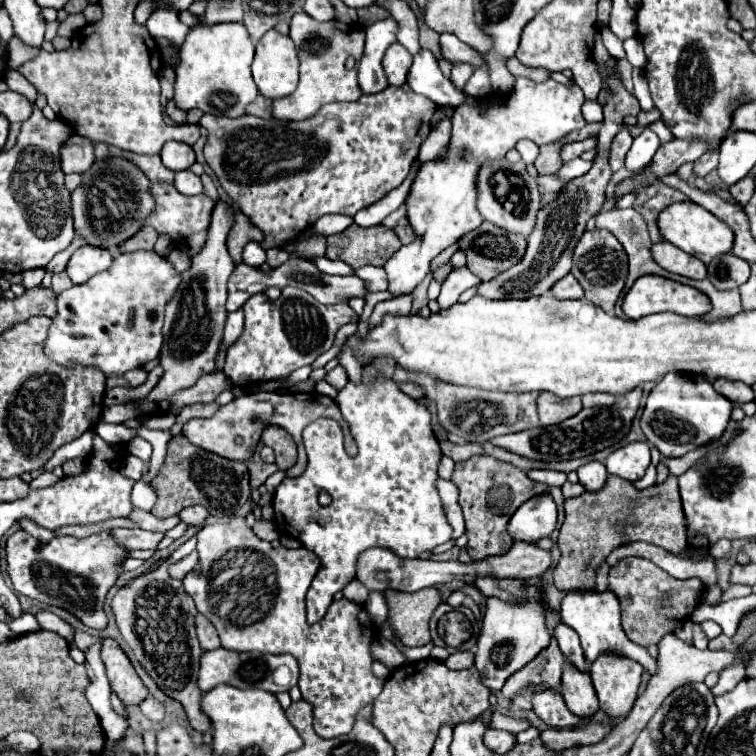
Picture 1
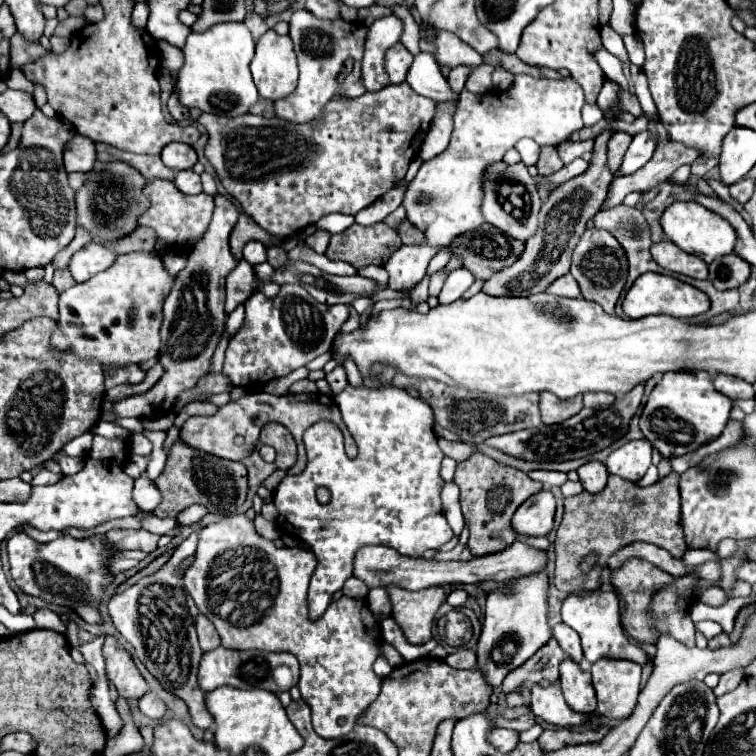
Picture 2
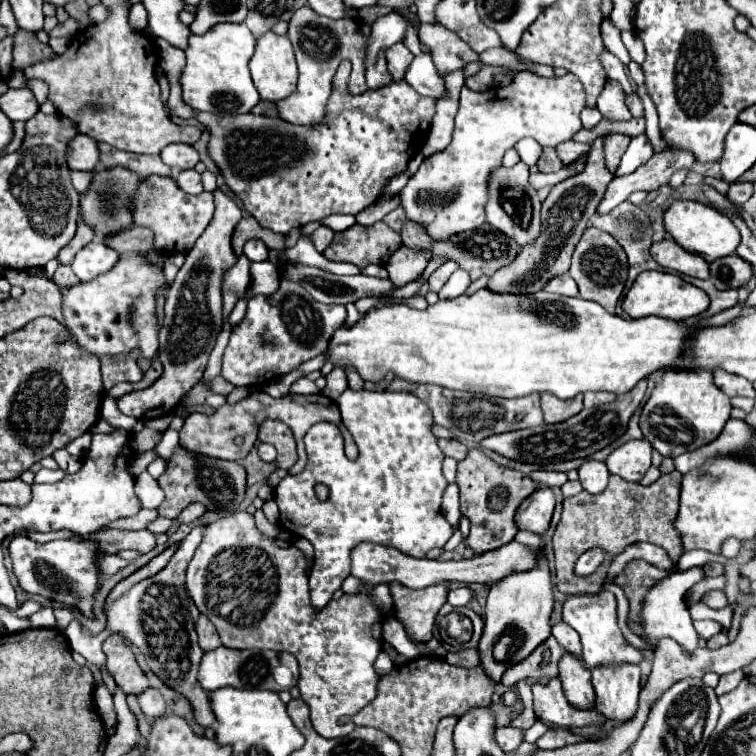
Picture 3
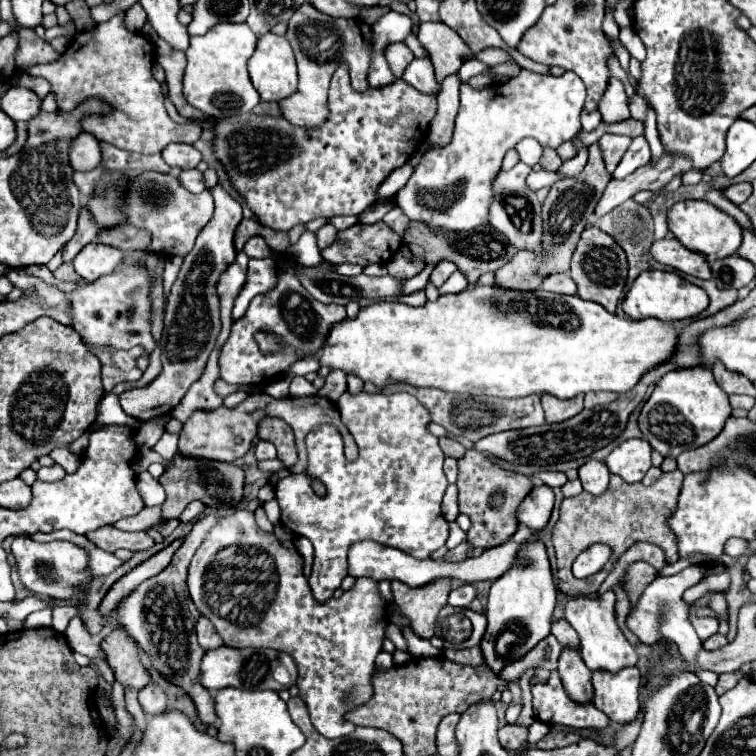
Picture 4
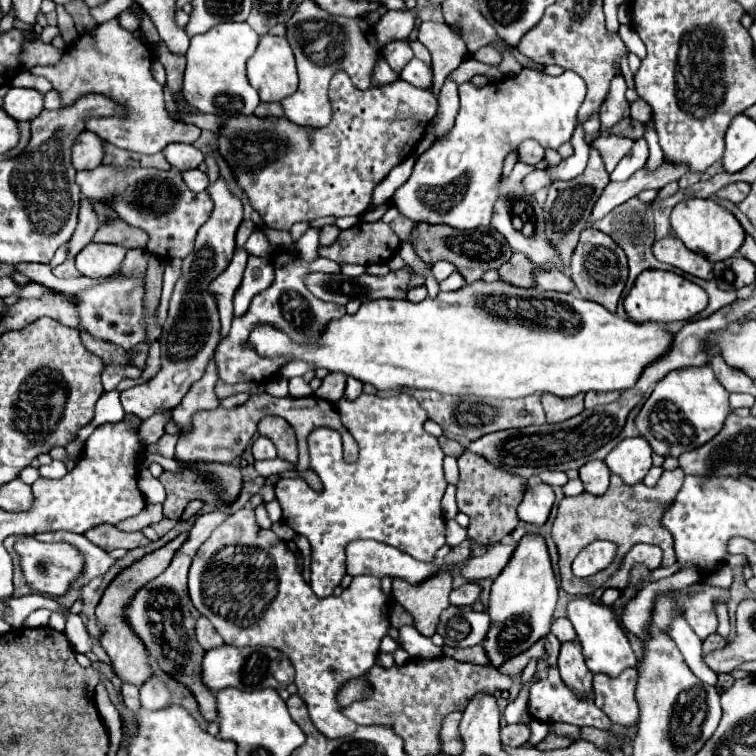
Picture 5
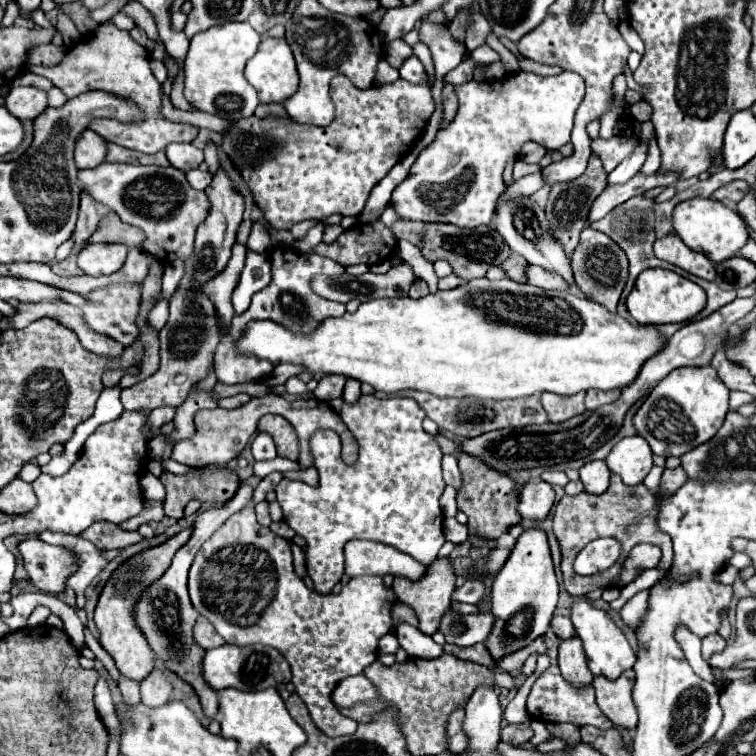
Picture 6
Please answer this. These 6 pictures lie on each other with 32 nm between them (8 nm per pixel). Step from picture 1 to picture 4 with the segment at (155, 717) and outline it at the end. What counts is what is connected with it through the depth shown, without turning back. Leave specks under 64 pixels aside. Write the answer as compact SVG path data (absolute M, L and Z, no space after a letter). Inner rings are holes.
M150 682L148 686L144 686L144 690L140 690L140 706L150 712L150 714L156 714L156 712L162 712L166 710L166 692L156 684L156 682Z

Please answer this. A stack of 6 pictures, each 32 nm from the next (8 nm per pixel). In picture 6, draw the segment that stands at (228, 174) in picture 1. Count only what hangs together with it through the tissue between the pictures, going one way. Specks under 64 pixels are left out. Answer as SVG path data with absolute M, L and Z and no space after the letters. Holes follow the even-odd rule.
M334 76L332 82L330 82L330 96L334 100L334 106L336 106L336 118L332 120L330 126L308 126L308 124L300 124L300 122L294 122L294 120L286 120L286 118L264 118L264 120L258 120L256 116L250 116L250 118L240 118L236 128L232 128L230 132L226 132L224 136L224 152L232 158L232 162L240 168L244 180L248 182L252 194L254 194L254 200L256 204L264 210L264 216L266 220L276 228L276 230L290 230L294 224L302 222L302 220L310 220L310 218L328 218L330 214L342 214L342 216L358 216L364 208L364 202L370 194L370 190L390 172L390 168L402 160L408 150L412 148L412 144L420 138L420 134L424 132L426 128L426 122L428 118L432 116L434 112L434 100L430 96L430 86L428 82L420 82L420 84L412 84L412 82L404 82L402 78L398 78L396 82L392 84L384 84L384 86L372 86L372 88L366 88L366 90L360 90L356 86L352 86L352 82L346 78L346 76Z

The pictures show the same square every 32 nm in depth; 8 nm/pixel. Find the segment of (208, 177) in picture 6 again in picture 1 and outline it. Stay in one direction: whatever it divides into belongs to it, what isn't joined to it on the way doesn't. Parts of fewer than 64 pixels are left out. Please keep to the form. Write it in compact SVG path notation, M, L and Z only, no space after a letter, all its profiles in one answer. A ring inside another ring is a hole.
M192 170L176 172L174 186L176 186L176 190L178 190L178 192L182 192L182 194L200 194L200 192L202 192L200 176L196 176Z

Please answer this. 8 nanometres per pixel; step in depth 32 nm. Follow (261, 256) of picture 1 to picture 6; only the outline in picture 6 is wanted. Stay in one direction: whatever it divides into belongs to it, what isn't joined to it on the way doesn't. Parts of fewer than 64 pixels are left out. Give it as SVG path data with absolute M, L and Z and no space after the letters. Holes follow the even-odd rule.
M254 222L252 224L252 232L250 232L250 238L248 238L246 246L250 250L254 250L254 252L260 252L260 254L268 254L270 252L272 240L270 240L268 228L262 222Z

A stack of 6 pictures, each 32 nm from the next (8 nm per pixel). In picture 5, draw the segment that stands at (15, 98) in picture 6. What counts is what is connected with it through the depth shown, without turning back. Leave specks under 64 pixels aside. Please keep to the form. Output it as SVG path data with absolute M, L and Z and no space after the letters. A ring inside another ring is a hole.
M10 88L2 108L18 122L32 120L44 110L44 94L34 88Z

